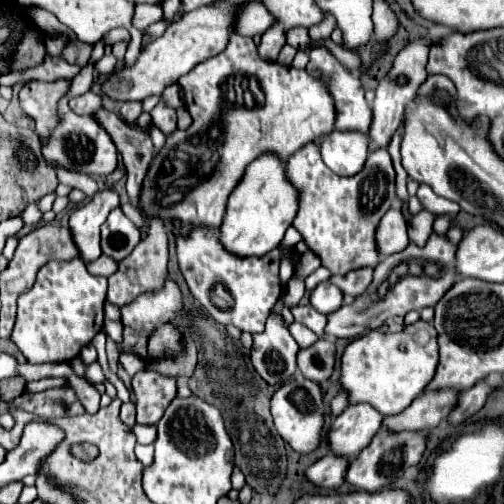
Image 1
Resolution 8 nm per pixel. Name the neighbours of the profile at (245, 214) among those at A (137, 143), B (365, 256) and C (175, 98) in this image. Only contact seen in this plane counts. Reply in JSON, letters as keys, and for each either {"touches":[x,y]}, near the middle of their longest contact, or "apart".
{"A":"apart","B":{"touches":[295,187]},"C":"apart"}

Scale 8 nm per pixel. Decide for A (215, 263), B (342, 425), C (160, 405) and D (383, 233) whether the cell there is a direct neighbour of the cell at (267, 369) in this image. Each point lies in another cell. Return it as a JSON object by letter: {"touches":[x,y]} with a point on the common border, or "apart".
{"A":{"touches":[264,326]},"B":"apart","C":"apart","D":"apart"}

